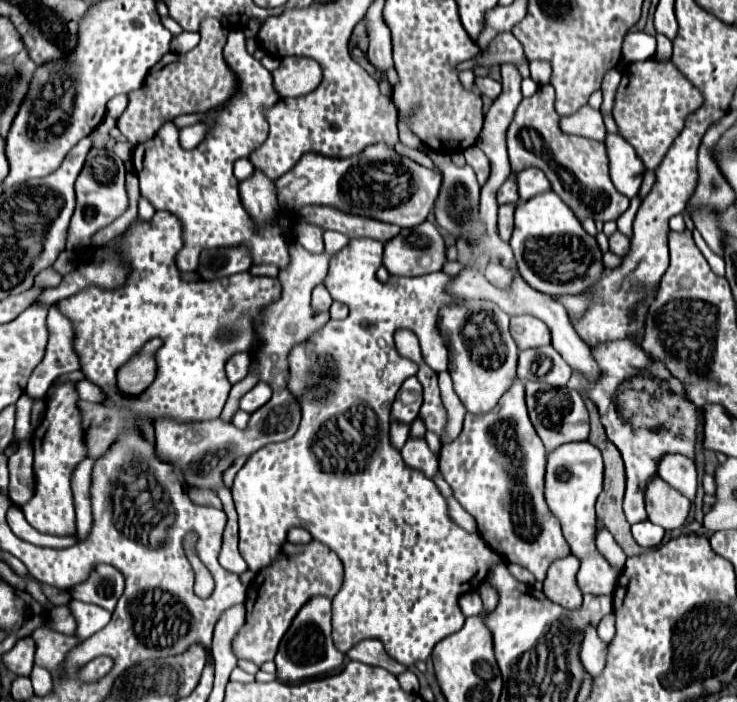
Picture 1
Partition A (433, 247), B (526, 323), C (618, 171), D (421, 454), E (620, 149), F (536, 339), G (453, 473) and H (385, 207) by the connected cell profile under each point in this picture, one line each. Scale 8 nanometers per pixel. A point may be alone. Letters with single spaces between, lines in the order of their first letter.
A
B F
C E
D
G
H

